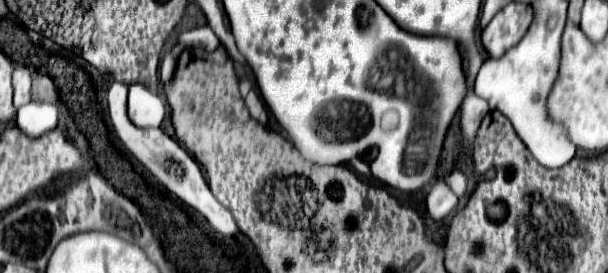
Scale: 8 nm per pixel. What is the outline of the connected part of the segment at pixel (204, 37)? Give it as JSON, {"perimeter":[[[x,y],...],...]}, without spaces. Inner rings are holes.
{"perimeter":[[[203,25],[183,31],[177,37],[177,43],[192,48],[202,48],[207,52],[211,52],[219,46],[220,41],[208,25]]]}

